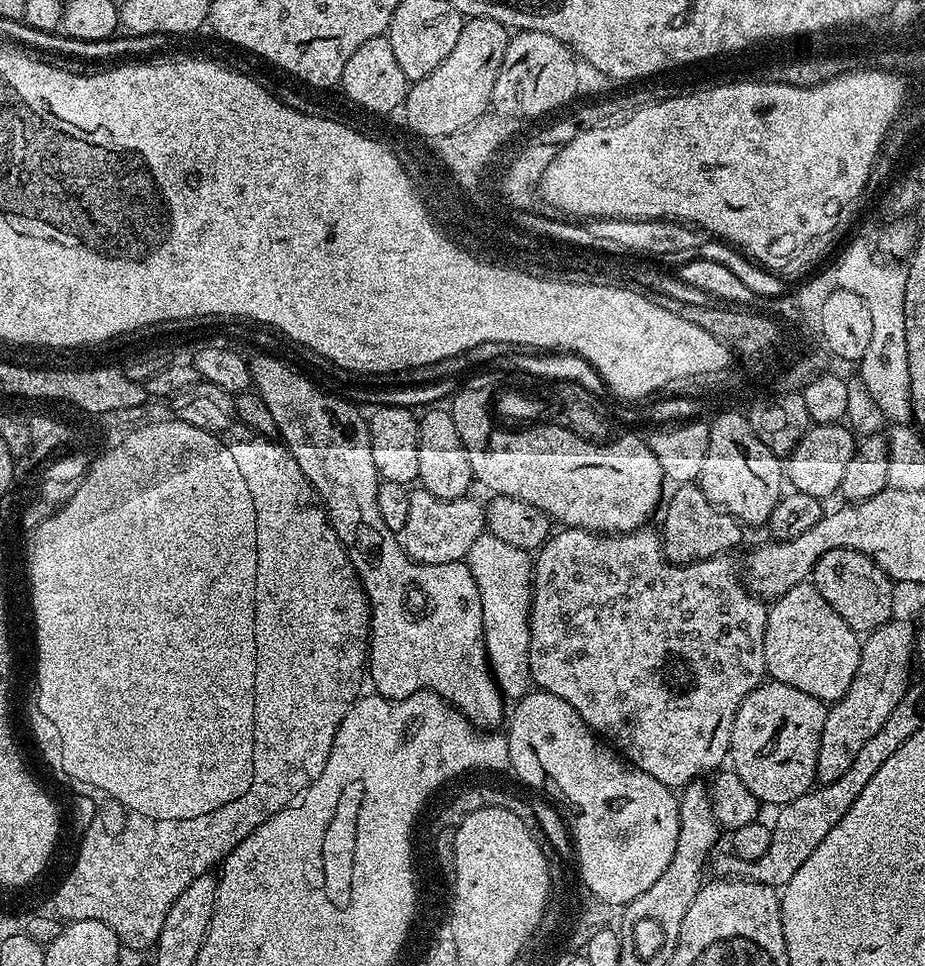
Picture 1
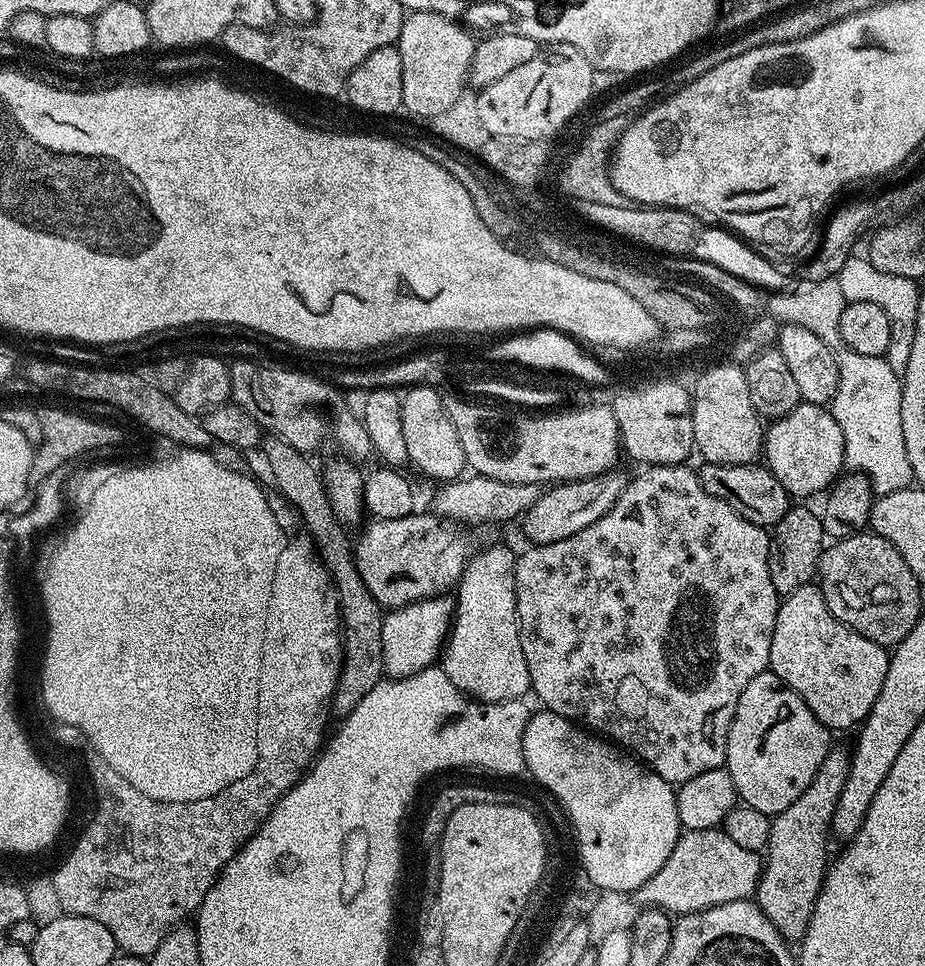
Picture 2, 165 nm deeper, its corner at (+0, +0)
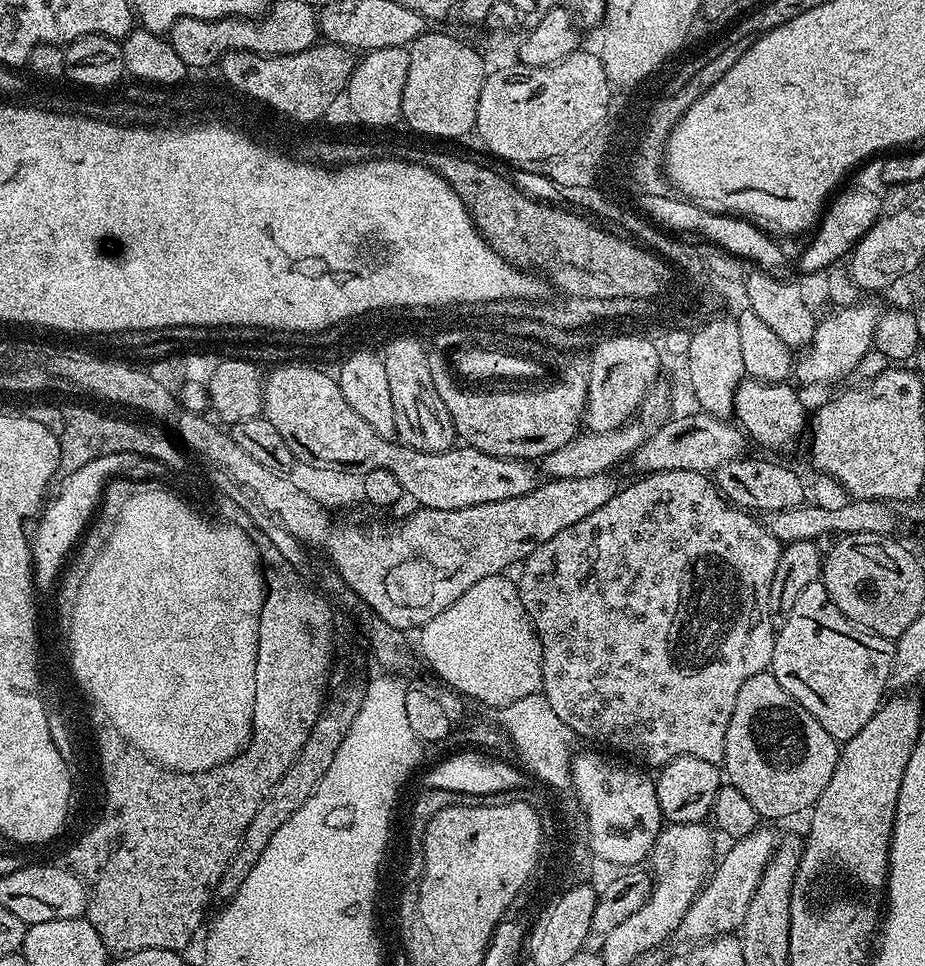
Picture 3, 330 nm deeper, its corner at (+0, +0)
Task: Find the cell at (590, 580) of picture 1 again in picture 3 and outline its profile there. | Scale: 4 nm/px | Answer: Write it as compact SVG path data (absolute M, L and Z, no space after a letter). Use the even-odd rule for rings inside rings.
M666 470L649 472L636 479L640 480L625 488L623 485L606 506L598 506L598 510L594 510L594 514L586 514L582 522L574 522L574 526L558 530L550 542L542 542L542 546L538 546L534 554L527 556L519 565L520 601L542 646L542 694L546 702L550 702L550 710L562 718L564 725L577 737L593 740L596 743L593 745L613 748L608 749L613 753L625 752L633 756L628 757L633 761L645 760L655 766L669 764L679 756L702 758L702 762L720 766L724 763L730 714L734 714L734 702L738 702L742 682L746 682L746 678L754 678L754 674L769 671L772 666L776 632L770 622L768 599L782 545L761 521L760 524L756 521L759 519L751 511L737 508L725 500L720 489L705 473Z

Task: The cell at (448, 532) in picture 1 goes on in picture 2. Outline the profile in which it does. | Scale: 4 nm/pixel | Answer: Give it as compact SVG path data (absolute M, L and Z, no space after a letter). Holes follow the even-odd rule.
M465 475L459 480L443 483L432 500L431 511L435 515L460 526L468 524L498 524L502 520L523 517L526 510L538 502L542 493L541 485L498 482L494 478Z

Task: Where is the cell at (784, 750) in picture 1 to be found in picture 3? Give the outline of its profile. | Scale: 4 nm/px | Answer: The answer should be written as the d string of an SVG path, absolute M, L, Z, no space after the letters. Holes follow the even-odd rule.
M771 671L754 674L754 678L746 678L746 682L742 682L742 690L738 690L738 702L734 702L734 714L730 714L730 726L726 730L722 768L727 783L746 794L750 806L754 806L761 818L776 822L772 820L784 820L799 812L807 813L822 790L826 790L826 782L830 782L830 774L834 774L839 757L840 748L836 739L826 734L820 723L793 696L782 690Z

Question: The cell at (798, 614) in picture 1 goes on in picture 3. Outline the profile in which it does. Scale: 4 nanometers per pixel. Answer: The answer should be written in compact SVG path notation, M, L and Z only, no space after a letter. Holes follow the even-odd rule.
M817 582L806 586L798 598L794 598L794 606L790 606L790 614L784 619L784 625L776 632L774 654L772 655L771 674L786 694L790 694L837 742L854 738L870 718L879 710L889 691L888 679L894 662L896 649L893 641L885 636L875 636L866 632L852 621L847 620L838 610L836 603L830 598L826 586Z

